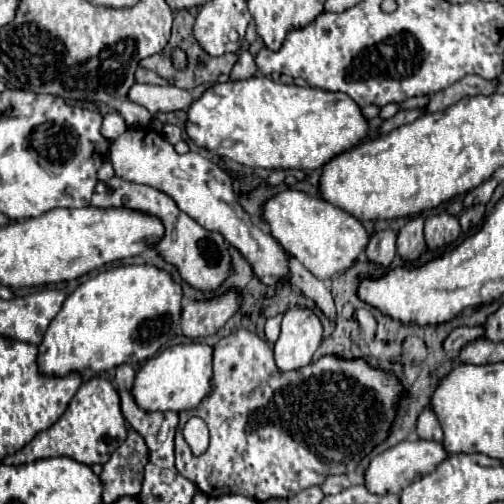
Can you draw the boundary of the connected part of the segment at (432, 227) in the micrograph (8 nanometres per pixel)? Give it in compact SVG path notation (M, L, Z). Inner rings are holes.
M440 213L426 219L424 235L426 235L428 247L440 247L440 245L452 243L460 235L460 223L454 215Z

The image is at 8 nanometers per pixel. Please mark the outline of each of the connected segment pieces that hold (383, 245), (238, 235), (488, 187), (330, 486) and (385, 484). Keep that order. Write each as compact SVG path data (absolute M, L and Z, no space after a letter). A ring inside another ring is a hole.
M392 229L374 233L366 247L366 255L378 265L390 265L396 257L396 233Z
M128 129L122 133L110 149L110 163L114 165L116 177L150 185L174 199L174 203L188 213L204 229L220 233L228 245L238 249L244 259L250 263L254 275L268 287L276 287L280 281L290 279L290 255L280 247L280 243L260 229L260 221L248 215L234 193L232 179L216 163L208 161L198 153L178 155L174 147L154 129ZM178 171L184 171L188 177L180 177Z
M488 179L488 181L484 181L480 187L472 189L472 191L464 197L464 207L476 205L476 203L488 203L496 187L498 187L498 181L496 181L496 179Z
M334 475L334 477L328 477L328 479L320 485L320 489L322 489L324 495L336 495L336 493L342 493L342 491L348 489L348 487L350 487L350 481L348 481L346 475Z
M418 439L414 443L402 441L390 449L382 451L380 455L376 455L370 461L370 465L364 473L364 485L370 493L376 493L376 495L384 495L384 493L396 493L398 495L404 487L422 479L430 471L434 471L436 465L446 459L446 455L448 453L444 451L442 443L436 443L436 441L424 441L424 439Z

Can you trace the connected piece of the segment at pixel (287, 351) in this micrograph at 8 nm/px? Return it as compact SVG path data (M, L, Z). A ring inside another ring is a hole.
M292 309L292 311L288 311L284 315L284 321L282 321L280 337L278 337L276 345L274 345L276 367L280 371L288 373L288 371L298 371L302 367L310 365L312 363L312 355L320 347L320 341L322 341L322 323L310 309Z

